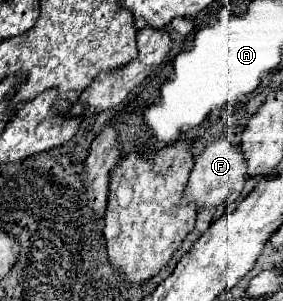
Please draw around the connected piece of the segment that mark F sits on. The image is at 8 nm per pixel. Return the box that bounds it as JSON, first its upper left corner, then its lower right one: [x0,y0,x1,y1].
[183,138,245,208]

